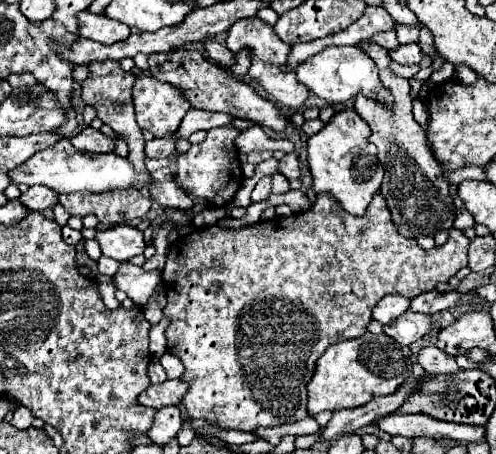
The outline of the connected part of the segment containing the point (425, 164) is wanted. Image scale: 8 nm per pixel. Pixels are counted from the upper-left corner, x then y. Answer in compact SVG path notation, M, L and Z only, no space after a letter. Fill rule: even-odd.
M375 42L365 46L365 54L373 58L379 68L379 80L393 96L391 108L387 104L379 104L367 96L355 98L355 110L363 116L363 120L371 126L371 142L377 146L377 158L385 168L385 178L381 184L381 196L387 200L387 206L393 214L393 220L399 228L399 234L417 238L417 236L435 236L441 230L449 230L455 220L455 204L451 198L451 186L443 178L441 166L433 158L425 130L413 120L411 106L413 100L409 96L409 80L393 74L389 70L391 58L385 48Z

